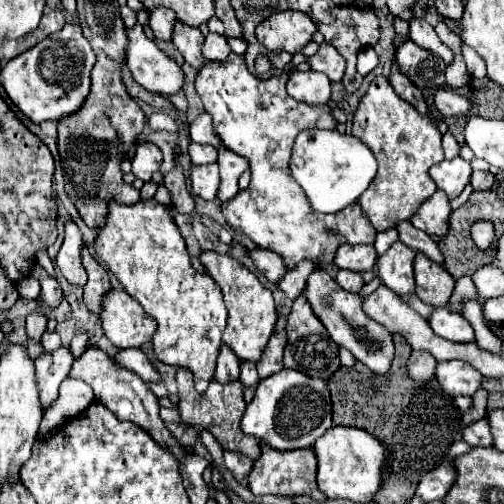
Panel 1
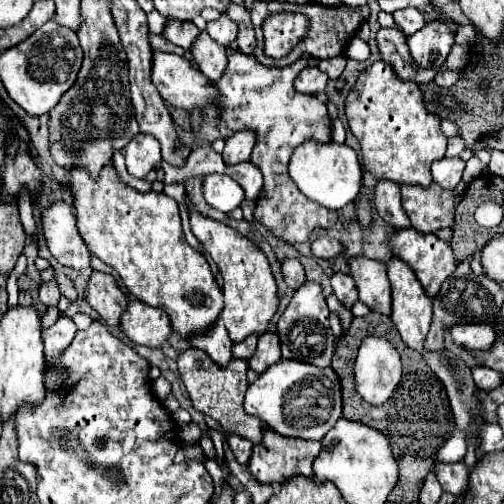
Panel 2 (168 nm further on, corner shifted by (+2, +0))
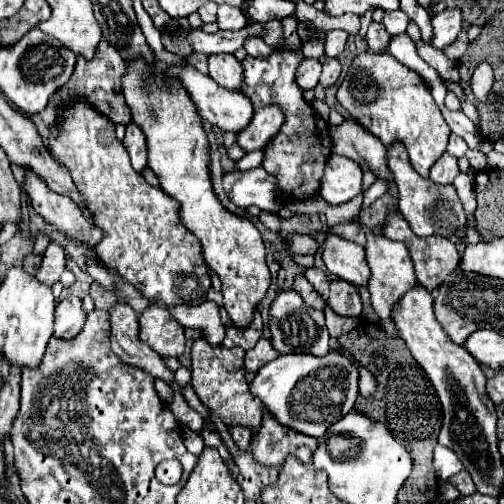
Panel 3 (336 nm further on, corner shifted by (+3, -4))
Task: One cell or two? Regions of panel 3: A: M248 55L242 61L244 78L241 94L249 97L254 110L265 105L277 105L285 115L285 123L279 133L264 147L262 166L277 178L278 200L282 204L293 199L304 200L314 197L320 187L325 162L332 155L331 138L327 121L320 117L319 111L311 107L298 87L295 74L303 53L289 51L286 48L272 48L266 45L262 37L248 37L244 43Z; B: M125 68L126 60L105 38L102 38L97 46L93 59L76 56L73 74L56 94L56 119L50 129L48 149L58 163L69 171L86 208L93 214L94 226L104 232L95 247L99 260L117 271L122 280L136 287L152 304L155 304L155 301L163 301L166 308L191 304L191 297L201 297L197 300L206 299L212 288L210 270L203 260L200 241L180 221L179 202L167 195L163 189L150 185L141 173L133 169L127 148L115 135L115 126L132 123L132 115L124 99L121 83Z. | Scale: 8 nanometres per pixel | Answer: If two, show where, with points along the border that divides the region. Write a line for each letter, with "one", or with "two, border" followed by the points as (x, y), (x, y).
A: two, border (274, 50), (265, 57), (248, 54)
B: two, border (58, 103), (80, 95), (116, 125)

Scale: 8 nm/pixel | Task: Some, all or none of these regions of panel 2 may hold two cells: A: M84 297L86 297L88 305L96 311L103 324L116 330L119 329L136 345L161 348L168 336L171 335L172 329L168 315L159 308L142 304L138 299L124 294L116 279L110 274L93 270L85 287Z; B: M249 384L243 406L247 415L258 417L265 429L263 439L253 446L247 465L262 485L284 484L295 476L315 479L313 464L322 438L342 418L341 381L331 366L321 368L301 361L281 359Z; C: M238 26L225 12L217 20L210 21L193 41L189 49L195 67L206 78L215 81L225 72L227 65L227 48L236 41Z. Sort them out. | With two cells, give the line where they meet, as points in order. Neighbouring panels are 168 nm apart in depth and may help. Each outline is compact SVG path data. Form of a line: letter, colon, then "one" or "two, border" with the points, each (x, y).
A: two, border (129, 297), (118, 319), (119, 328)
B: two, border (265, 429), (269, 428), (281, 436), (317, 440), (320, 442)
C: two, border (204, 30), (215, 40), (226, 48)

